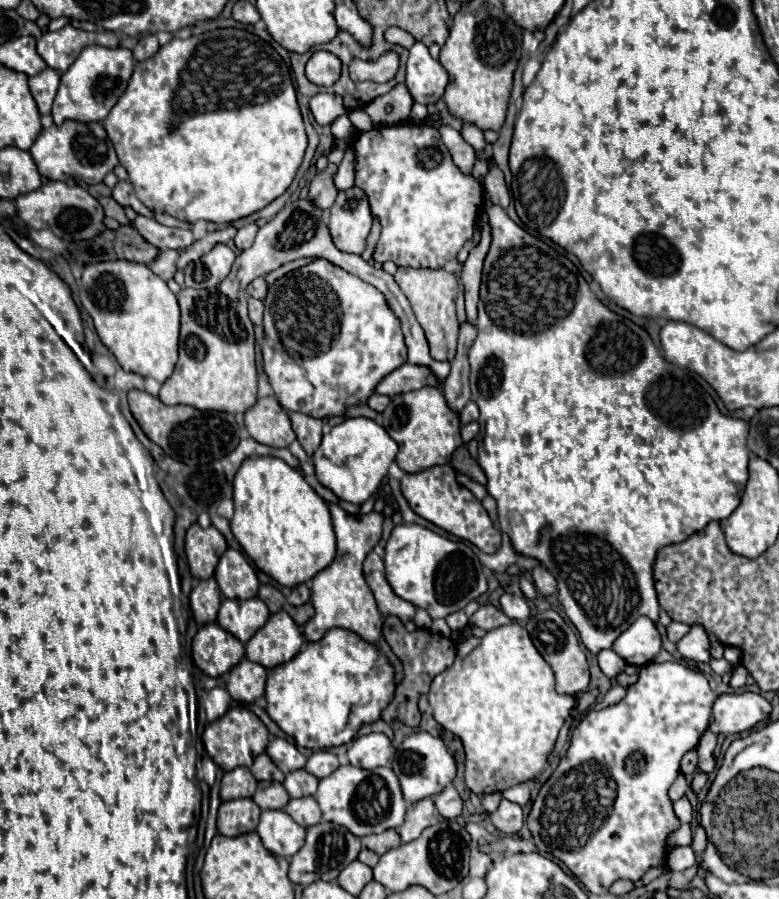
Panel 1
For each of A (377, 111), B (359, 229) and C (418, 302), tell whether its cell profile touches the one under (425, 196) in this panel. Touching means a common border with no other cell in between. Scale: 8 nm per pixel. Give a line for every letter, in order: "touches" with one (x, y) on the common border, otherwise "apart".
A: touches (391, 124)
B: touches (366, 198)
C: touches (423, 268)

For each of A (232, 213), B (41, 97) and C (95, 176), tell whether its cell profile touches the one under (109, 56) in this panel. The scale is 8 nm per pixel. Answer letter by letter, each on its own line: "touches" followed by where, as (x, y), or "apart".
A: touches (121, 94)
B: touches (55, 94)
C: touches (77, 121)

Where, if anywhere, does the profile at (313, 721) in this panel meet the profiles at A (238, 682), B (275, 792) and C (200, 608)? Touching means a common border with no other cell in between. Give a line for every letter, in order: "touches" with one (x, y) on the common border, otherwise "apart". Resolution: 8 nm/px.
A: touches (265, 684)
B: apart
C: apart

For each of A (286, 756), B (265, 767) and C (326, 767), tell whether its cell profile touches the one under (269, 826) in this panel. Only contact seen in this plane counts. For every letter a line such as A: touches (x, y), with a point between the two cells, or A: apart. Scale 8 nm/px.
A: apart
B: apart
C: apart

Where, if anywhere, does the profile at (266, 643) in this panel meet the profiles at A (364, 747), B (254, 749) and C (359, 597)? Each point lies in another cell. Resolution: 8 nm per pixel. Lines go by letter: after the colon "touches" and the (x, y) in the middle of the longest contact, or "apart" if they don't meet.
A: apart
B: apart
C: touches (303, 635)

